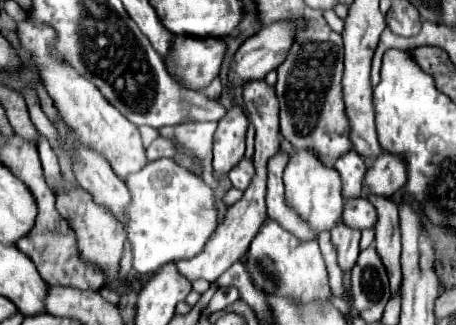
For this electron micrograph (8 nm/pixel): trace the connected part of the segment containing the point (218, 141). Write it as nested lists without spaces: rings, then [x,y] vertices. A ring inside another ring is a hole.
[[[232,105],[226,117],[218,121],[214,133],[214,171],[218,175],[228,175],[228,171],[244,157],[244,137],[250,119],[240,105]]]

